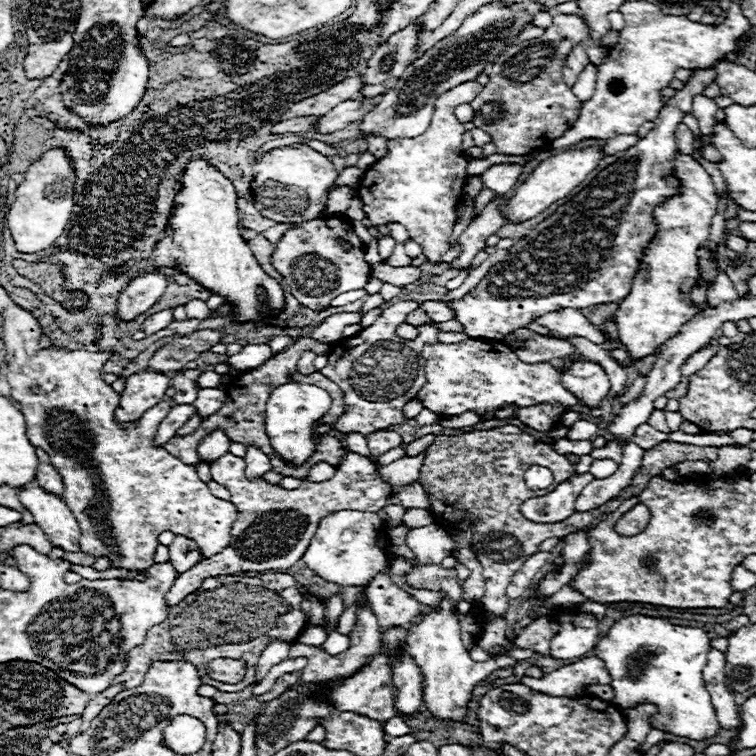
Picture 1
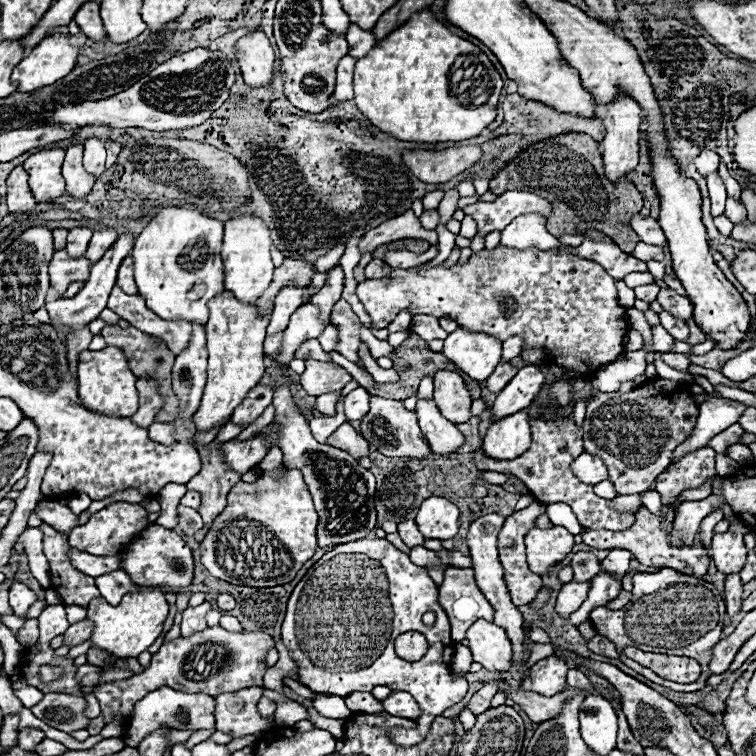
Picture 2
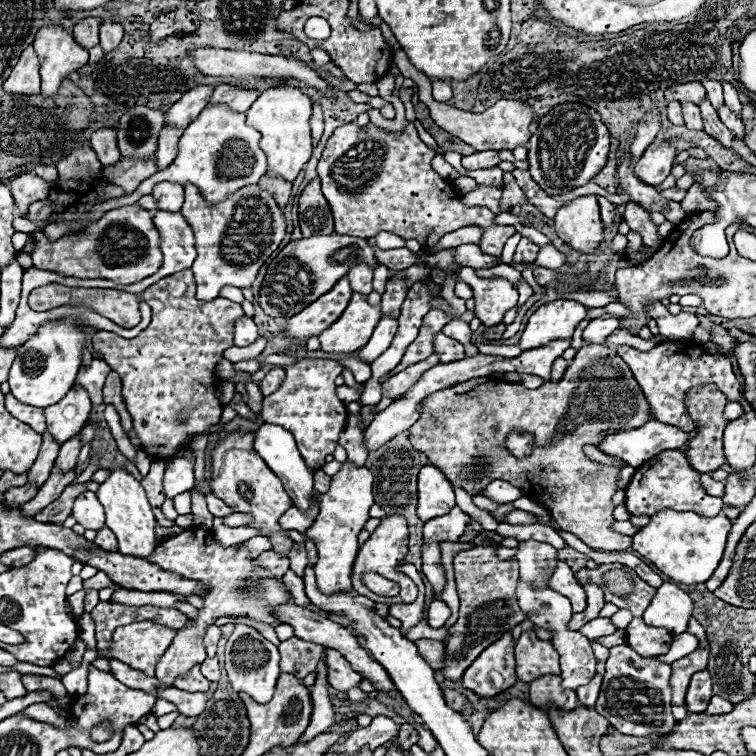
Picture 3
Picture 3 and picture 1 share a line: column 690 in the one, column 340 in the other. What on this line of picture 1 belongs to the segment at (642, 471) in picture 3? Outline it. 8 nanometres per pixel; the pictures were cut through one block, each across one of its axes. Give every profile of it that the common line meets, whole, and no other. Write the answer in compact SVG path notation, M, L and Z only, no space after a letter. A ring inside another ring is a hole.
M228 452L222 458L214 460L210 464L212 480L230 490L232 494L230 502L234 502L238 518L230 530L228 546L222 552L214 554L212 558L198 562L192 570L180 574L174 586L170 588L170 594L166 594L166 604L170 608L176 606L178 602L182 602L182 598L198 590L202 586L202 580L212 576L236 576L238 572L266 572L266 570L290 568L304 556L318 522L328 514L340 510L362 510L362 512L382 510L394 488L382 482L376 476L376 470L378 466L374 460L364 458L356 452L348 452L334 478L326 482L302 480L300 488L284 490L274 484L268 484L264 478L250 480L246 476L246 462L240 456Z

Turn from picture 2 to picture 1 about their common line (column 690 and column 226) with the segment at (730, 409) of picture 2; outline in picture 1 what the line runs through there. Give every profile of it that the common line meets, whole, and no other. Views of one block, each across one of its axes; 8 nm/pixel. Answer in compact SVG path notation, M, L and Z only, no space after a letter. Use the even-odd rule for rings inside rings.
M214 430L212 434L206 434L206 438L202 438L202 442L198 444L198 454L202 460L212 462L214 458L220 458L222 454L226 454L230 448L230 438L226 436L224 430Z

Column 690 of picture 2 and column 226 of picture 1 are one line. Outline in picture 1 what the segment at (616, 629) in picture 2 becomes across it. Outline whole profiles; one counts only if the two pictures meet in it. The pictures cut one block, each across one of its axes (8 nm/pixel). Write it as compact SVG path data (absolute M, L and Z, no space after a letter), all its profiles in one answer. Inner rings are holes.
M260 574L256 578L248 578L248 576L216 576L216 578L206 578L204 584L200 586L200 590L196 590L194 594L186 596L178 606L174 606L166 618L166 622L162 622L160 626L152 626L152 630L146 634L146 642L142 642L142 646L130 650L130 658L128 658L128 666L126 670L120 674L118 680L114 680L114 684L124 684L124 688L136 688L142 684L150 662L156 660L188 660L198 668L198 674L202 678L202 684L210 684L222 692L238 692L244 690L248 684L254 684L254 668L256 668L256 660L262 654L262 650L270 644L272 638L282 638L288 642L294 642L300 634L300 630L304 628L304 614L300 610L300 602L302 602L302 594L298 592L298 582L290 576L290 574ZM214 658L236 658L236 660L244 660L246 662L246 676L242 682L234 684L234 686L222 686L218 680L212 680L208 676L208 662Z

